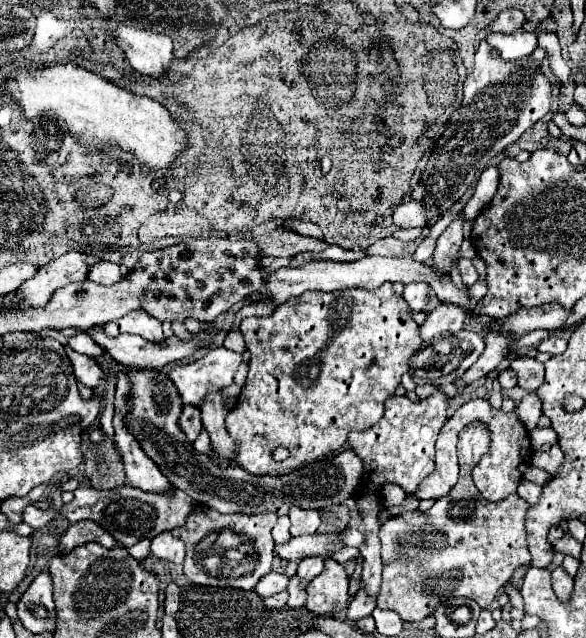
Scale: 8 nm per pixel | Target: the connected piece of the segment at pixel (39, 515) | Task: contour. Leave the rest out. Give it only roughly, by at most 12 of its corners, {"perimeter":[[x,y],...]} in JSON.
{"perimeter":[[29,505],[23,521],[33,529],[57,519],[55,509],[39,509]]}

